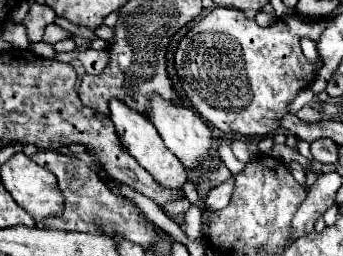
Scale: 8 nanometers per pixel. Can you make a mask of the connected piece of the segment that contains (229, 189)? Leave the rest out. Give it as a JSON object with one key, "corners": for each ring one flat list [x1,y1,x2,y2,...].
{"corners":[[234,176,220,186,213,188,206,199,206,206,211,210,220,210,229,204,234,188]]}

